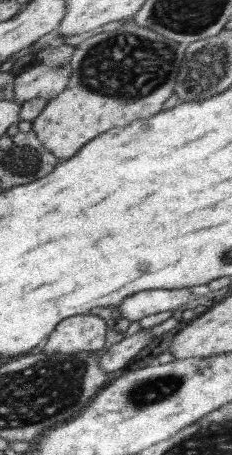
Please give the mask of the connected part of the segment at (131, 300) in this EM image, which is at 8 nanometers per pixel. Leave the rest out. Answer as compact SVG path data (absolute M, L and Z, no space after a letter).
M188 289L174 290L145 290L127 296L117 308L121 318L128 320L140 320L144 316L150 316L157 312L176 310L194 299Z

